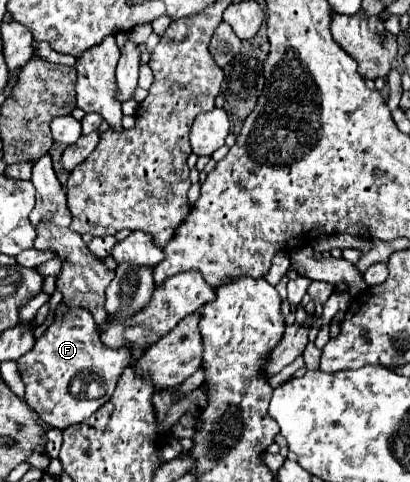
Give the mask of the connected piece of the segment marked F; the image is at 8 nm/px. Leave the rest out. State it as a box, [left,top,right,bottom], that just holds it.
[17,305,129,429]

